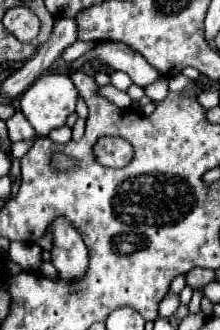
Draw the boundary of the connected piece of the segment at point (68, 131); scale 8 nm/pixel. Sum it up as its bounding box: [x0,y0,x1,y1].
[48,125,72,144]

